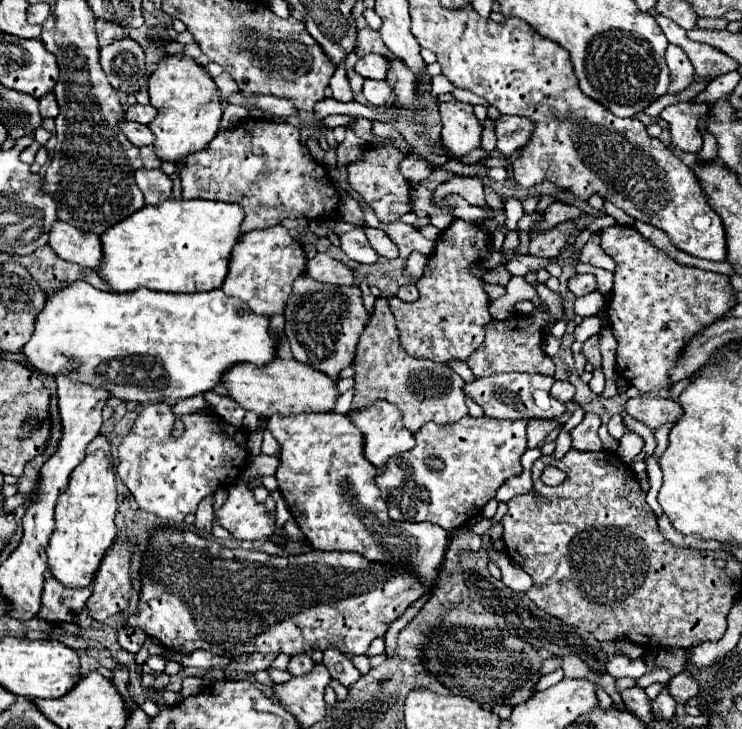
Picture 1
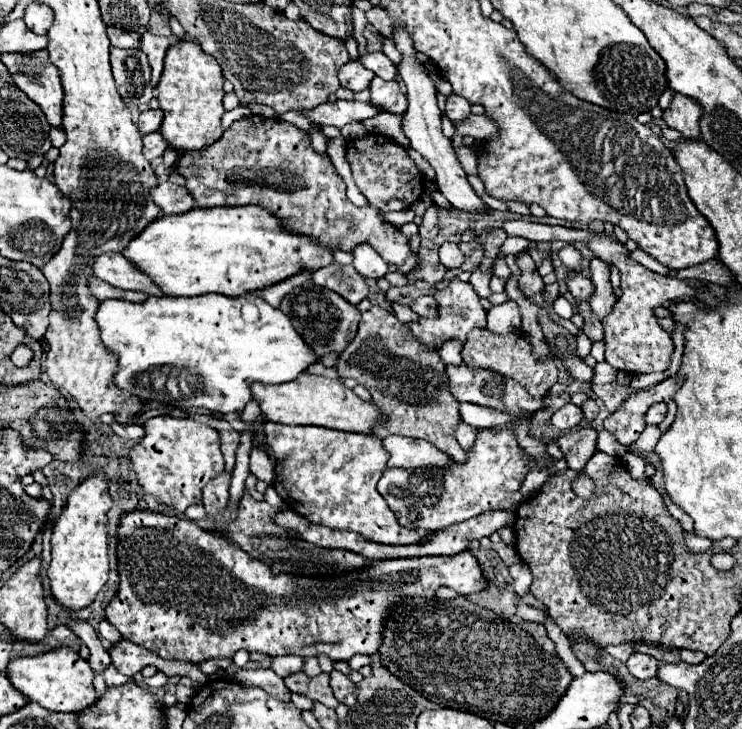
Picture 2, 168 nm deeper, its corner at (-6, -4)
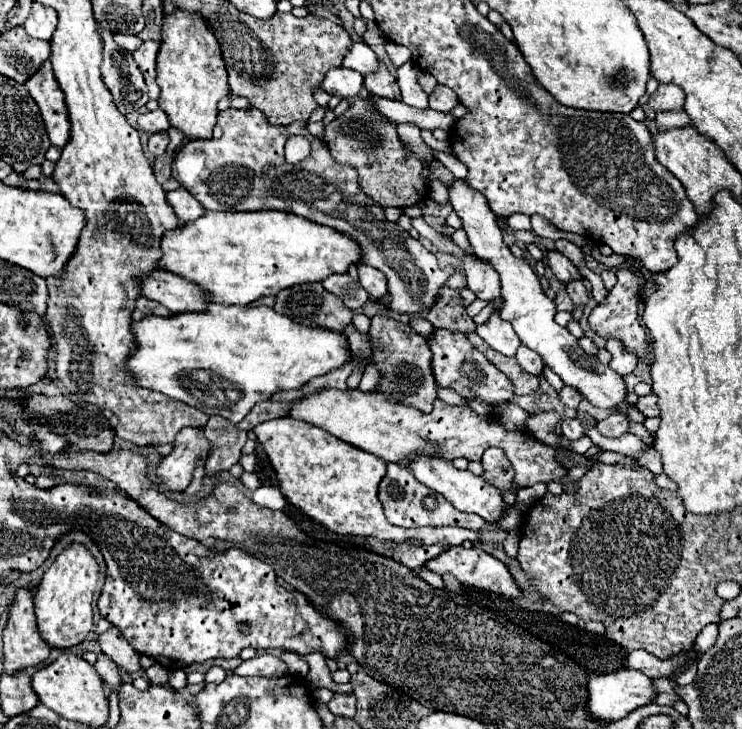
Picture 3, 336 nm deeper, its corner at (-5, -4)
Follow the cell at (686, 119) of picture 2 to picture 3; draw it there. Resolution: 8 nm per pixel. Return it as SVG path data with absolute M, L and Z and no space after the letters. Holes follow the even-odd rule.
M659 84L655 94L649 96L647 106L651 110L681 110L685 104L685 94L675 84Z

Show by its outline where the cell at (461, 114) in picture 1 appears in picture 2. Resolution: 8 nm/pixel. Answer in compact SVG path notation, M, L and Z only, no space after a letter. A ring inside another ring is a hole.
M452 94L452 96L448 96L448 102L446 102L446 116L454 122L462 122L464 118L468 118L472 114L470 108L472 108L472 104L466 98Z

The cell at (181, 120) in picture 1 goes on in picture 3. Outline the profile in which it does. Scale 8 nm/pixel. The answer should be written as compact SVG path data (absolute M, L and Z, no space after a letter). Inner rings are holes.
M181 10L165 14L157 54L157 84L161 88L157 102L169 116L171 126L179 128L187 138L211 138L219 112L217 102L229 94L229 86L221 46L201 14Z

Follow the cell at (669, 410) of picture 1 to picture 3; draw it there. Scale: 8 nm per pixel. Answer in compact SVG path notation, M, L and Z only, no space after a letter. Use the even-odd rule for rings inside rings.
M651 392L651 394L647 394L647 396L641 396L639 400L637 400L637 410L639 412L643 412L647 418L649 416L659 416L659 406L657 406L657 396Z

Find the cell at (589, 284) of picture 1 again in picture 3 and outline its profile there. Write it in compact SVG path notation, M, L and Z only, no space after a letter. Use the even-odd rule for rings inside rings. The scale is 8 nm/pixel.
M549 250L549 252L547 252L547 264L549 264L551 272L553 272L563 284L581 278L579 272L577 272L577 268L575 268L561 252L557 252L557 250Z

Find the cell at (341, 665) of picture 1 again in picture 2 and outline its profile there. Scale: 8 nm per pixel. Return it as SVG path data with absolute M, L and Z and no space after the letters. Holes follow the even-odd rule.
M332 670L330 686L332 686L334 696L338 698L338 702L342 702L346 706L354 706L356 704L356 686L346 674L342 674L340 670Z

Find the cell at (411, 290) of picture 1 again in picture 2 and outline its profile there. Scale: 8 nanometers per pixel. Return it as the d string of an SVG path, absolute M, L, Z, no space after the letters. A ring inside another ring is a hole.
M420 296L416 298L410 308L420 314L422 318L434 318L436 316L436 304L434 304L434 298L432 296Z

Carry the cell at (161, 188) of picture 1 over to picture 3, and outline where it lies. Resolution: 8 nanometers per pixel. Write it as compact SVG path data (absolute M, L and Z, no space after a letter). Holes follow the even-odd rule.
M177 188L177 190L169 192L167 200L173 206L173 210L181 222L191 222L205 214L205 208L201 206L201 202L197 202L197 198L193 198L185 188Z

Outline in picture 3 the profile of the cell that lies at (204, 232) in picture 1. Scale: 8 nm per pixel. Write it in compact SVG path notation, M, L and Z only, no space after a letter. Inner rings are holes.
M205 212L183 228L165 232L161 240L161 268L197 282L217 304L247 306L261 296L277 296L279 290L305 282L323 282L329 274L345 274L349 266L361 264L363 254L347 234L329 230L317 222L297 218L289 212Z

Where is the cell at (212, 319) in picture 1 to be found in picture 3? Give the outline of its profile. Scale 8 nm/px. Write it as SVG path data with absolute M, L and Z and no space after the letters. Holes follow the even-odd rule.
M209 304L207 312L199 314L175 314L171 318L149 316L141 322L133 322L131 330L139 350L127 360L127 368L139 386L205 410L209 416L223 416L233 424L241 422L259 400L269 400L283 390L299 390L311 378L329 374L351 360L347 338L341 332L295 324L269 306Z

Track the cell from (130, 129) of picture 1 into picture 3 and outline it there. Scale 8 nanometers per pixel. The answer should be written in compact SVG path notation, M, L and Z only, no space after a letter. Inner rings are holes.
M157 132L157 134L151 134L151 136L149 136L149 152L151 152L153 156L161 156L161 154L165 152L167 144L169 144L167 132Z

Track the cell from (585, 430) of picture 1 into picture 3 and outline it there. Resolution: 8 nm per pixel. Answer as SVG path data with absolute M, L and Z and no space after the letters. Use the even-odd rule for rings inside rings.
M563 386L563 388L559 390L559 398L561 398L561 402L563 402L565 406L569 406L569 408L577 408L583 396L581 396L575 388L571 388L571 386Z

